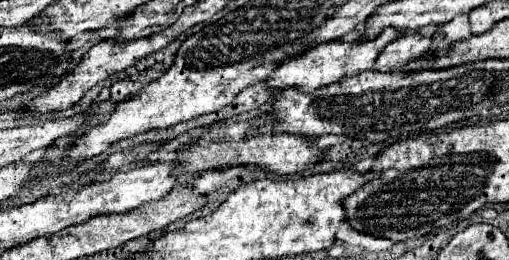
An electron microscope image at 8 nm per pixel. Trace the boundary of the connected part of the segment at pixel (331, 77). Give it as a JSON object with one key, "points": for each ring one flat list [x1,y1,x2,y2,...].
{"points":[[385,29,383,33,379,33,379,37,375,39,361,39,361,41,329,41,329,43,323,43,323,45,315,45,311,47,309,51,303,51,301,55,293,57,293,59,287,59,283,61,283,65,279,65,279,69,275,69,275,73,267,79,267,83,279,91,279,89,285,89,285,87,297,87,301,89,303,93,311,93,315,91,317,87,323,87,323,85,329,85,329,83,335,83,343,77,349,77,349,75,357,75,361,71,367,71,373,67,373,61,377,59,377,55,383,51,383,47,387,43,391,43,393,39,397,39,399,33,395,33,395,29]]}

